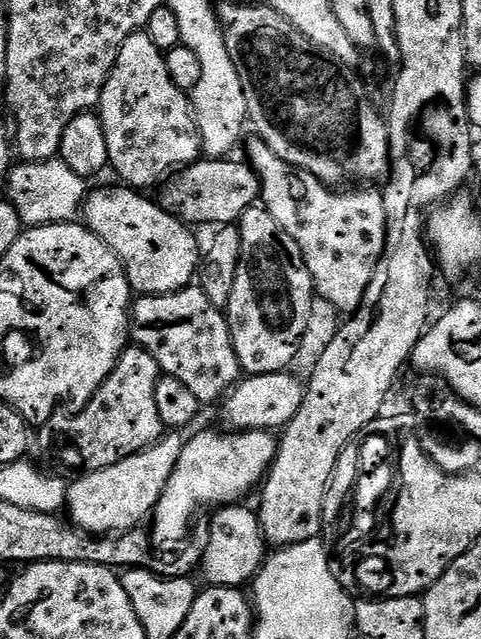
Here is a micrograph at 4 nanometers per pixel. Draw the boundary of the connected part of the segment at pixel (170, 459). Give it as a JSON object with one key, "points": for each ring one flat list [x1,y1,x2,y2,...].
{"points":[[178,432,163,433,162,439,154,446,144,448,124,460,120,464,112,464,103,470,92,470,83,473,83,478,71,481,66,488,65,509,70,510,69,521,85,534,96,534,99,536,117,536,143,525,142,521,149,519,158,507,160,496,180,460,180,452,184,445,184,438]]}

